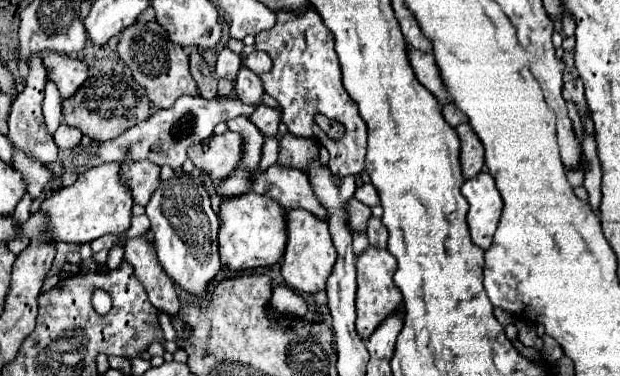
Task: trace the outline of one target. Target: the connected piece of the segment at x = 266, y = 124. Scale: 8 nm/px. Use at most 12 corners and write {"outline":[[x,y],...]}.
{"outline":[[259,105],[251,121],[263,135],[277,135],[281,111]]}

